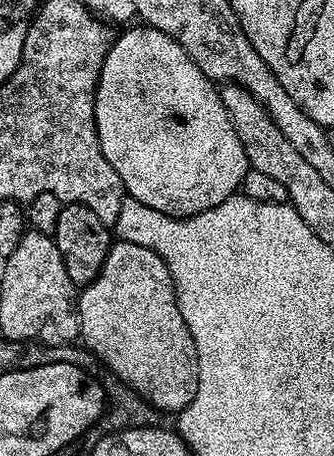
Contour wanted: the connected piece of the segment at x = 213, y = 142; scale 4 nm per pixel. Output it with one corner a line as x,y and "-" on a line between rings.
145,23
135,24
133,27
126,27
122,34
115,36
110,43
110,50
104,60
102,60
102,70
98,76
98,86
94,92
94,122
96,123
96,135
100,143
100,151
108,163
112,163
116,175
120,175
122,185
126,188
129,197
144,203
144,207
156,207
156,211
164,211
164,215
169,217
191,217
200,211
208,211
224,199
235,196
241,190
242,181
246,178
248,162
246,152
240,143
240,135
236,135
236,127
228,115
228,111
222,102
222,94
219,86
208,80
196,67
196,63
164,31
156,31

